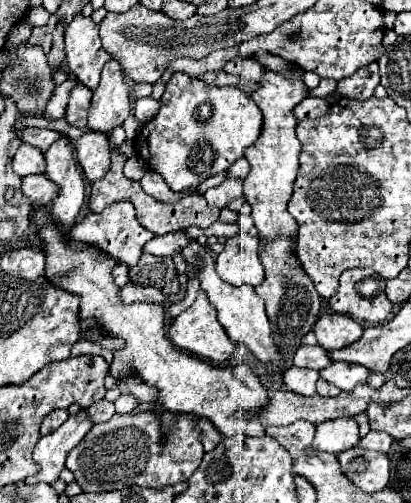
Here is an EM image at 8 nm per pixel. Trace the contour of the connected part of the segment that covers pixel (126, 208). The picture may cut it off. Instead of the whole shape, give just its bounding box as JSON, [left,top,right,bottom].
[68,201,154,265]

